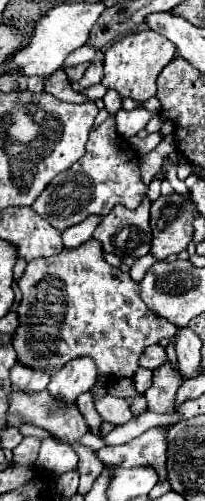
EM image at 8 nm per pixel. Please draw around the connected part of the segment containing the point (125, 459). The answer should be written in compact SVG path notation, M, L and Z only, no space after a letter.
M151 427L149 431L131 439L129 443L99 449L97 455L105 465L109 463L121 467L135 467L151 463L151 467L159 467L159 481L163 481L167 477L165 475L167 427Z

